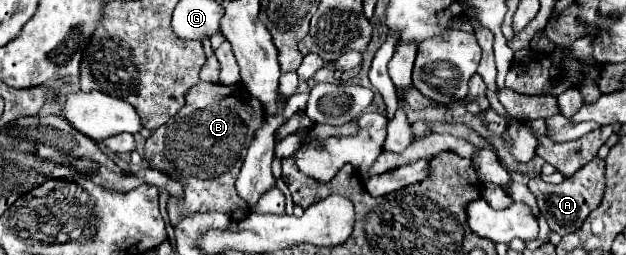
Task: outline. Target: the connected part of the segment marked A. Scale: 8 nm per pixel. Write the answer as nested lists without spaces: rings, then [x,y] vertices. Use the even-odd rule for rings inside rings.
[[[594,157],[590,163],[586,163],[582,169],[578,169],[578,173],[574,173],[572,177],[566,177],[560,185],[546,183],[540,177],[532,177],[528,181],[528,187],[536,195],[538,207],[546,215],[550,229],[560,233],[560,235],[572,233],[574,229],[578,229],[582,225],[582,221],[588,217],[588,213],[598,207],[598,203],[602,199],[602,193],[604,193],[604,161],[600,157]]]

